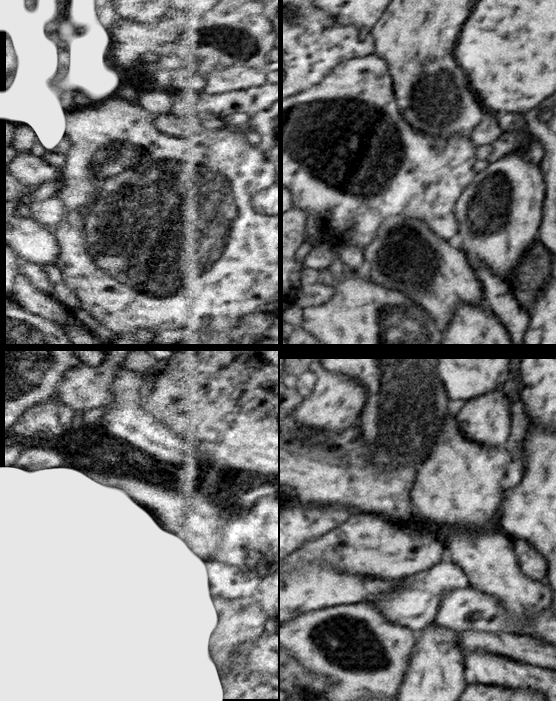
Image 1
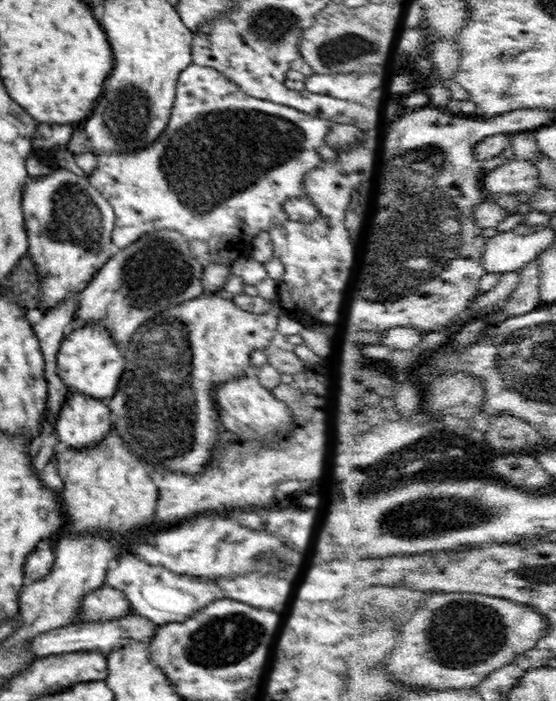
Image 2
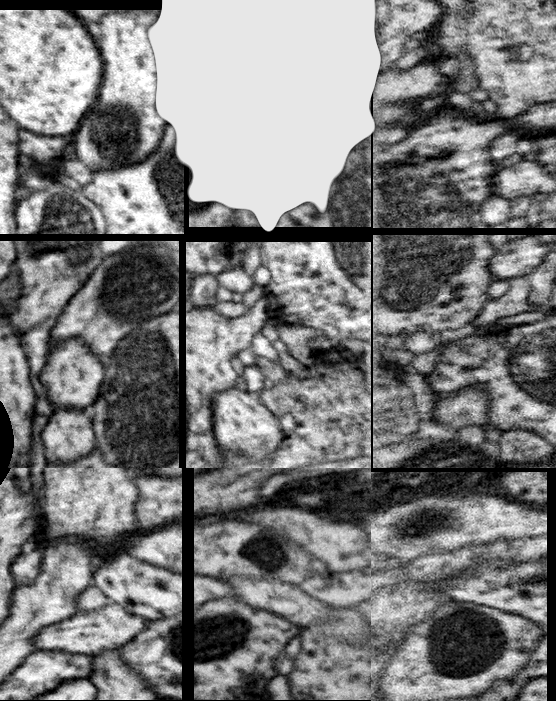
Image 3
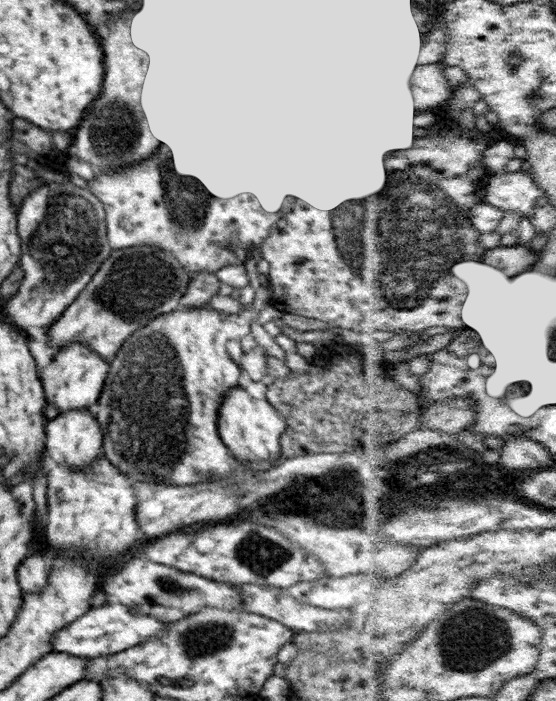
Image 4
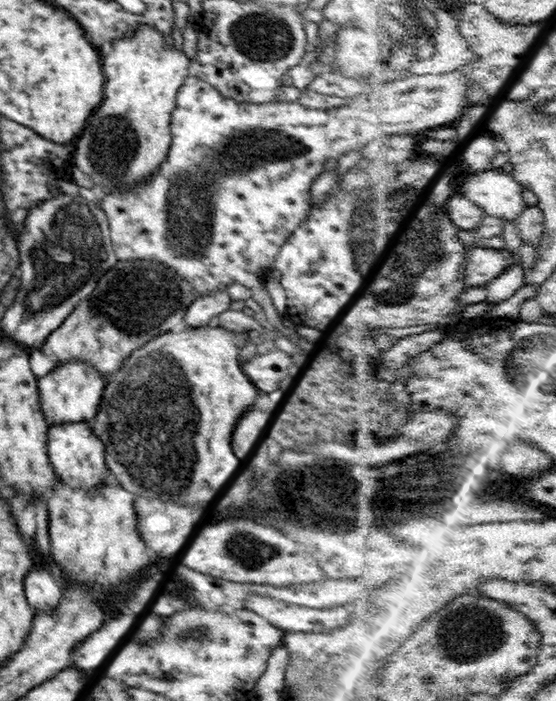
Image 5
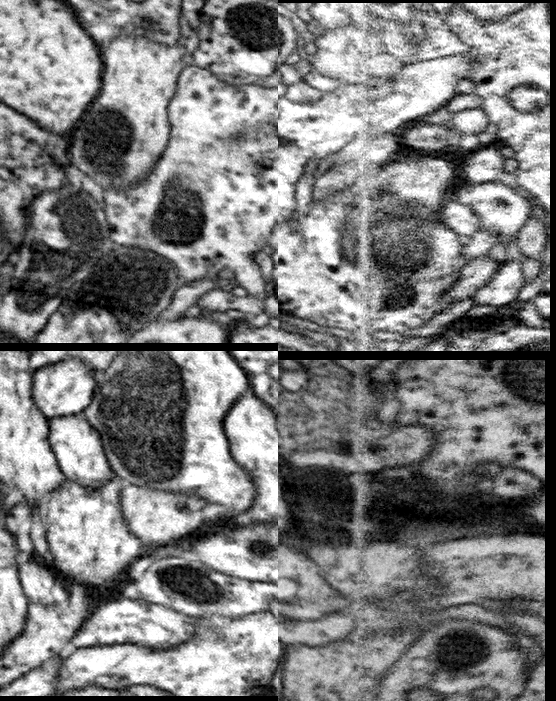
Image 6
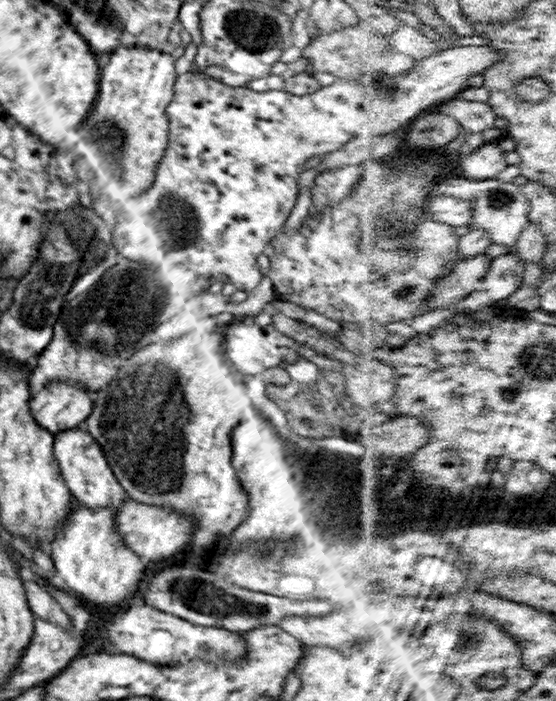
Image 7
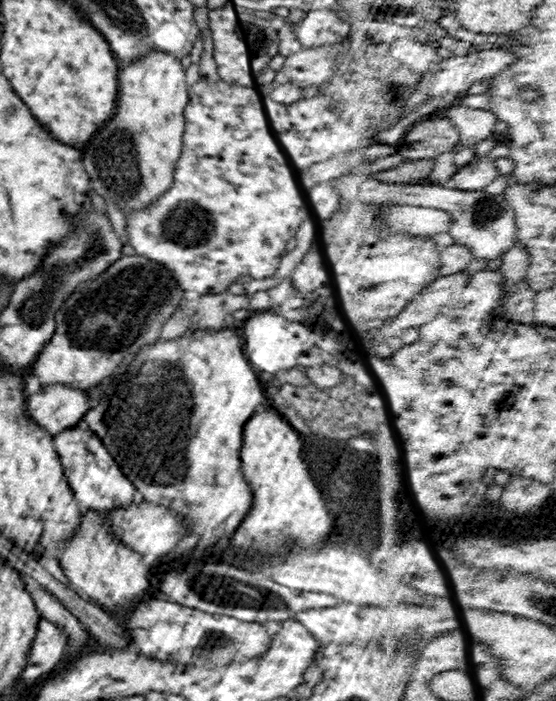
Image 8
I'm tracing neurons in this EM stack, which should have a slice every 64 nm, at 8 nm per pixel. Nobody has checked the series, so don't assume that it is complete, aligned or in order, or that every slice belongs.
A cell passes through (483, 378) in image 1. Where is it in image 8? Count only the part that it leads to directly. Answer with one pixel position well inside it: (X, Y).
(58, 406)

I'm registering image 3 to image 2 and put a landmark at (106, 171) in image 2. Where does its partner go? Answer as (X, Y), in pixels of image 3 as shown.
(98, 179)

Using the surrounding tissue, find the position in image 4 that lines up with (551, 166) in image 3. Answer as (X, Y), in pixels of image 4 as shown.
(549, 172)

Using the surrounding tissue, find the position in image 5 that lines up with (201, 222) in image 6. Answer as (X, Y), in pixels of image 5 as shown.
(209, 241)

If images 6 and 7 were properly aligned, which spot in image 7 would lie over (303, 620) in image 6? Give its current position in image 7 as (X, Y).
(318, 615)

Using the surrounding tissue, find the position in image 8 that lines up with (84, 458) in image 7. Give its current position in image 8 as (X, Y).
(87, 451)

